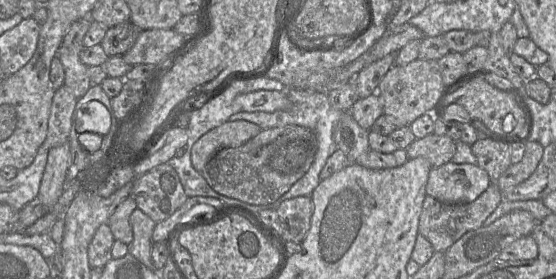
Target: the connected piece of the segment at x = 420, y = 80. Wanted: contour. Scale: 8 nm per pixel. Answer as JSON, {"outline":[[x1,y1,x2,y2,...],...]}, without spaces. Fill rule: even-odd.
{"outline":[[416,60,399,66,394,64,381,80,377,94,383,101,383,112,394,119,397,128,410,126,418,117,431,113,439,103,444,87,437,61]]}

